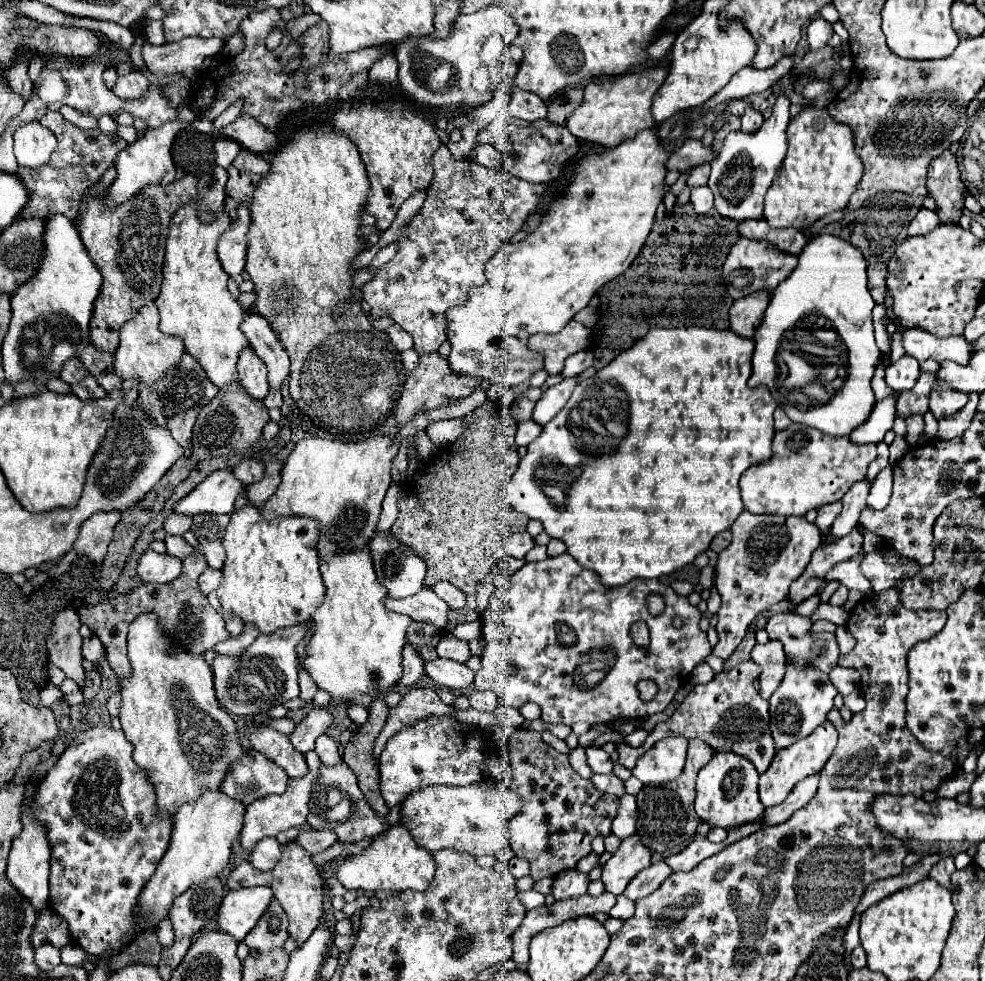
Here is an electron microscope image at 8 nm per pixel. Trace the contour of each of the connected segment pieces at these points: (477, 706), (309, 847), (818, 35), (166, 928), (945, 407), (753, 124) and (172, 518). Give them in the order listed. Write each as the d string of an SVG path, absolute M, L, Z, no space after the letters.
M474 690L468 696L468 700L470 700L470 706L474 710L486 710L486 712L494 712L498 708L498 704L500 704L498 698L494 696L494 692L478 692L478 690Z
M310 828L306 832L300 832L294 842L298 842L308 854L318 854L318 852L324 852L326 848L330 848L332 844L336 844L338 838L332 830L312 830Z
M816 18L808 24L808 46L812 50L824 48L826 40L832 36L832 24L828 24L824 18Z
M162 920L156 928L156 936L158 936L158 942L162 944L162 948L168 948L172 942L174 942L174 932L172 932L172 924L170 920Z
M934 386L930 392L930 412L936 420L948 418L968 402L968 394L946 386Z
M748 104L746 106L746 116L742 116L742 128L740 130L742 132L756 132L762 126L762 122L764 122L764 116Z
M170 514L166 520L164 520L164 530L168 534L184 534L186 530L190 530L190 524L192 520L188 516L178 516L178 514Z

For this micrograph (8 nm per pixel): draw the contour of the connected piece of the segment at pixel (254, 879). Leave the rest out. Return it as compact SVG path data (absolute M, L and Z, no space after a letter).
M242 862L230 872L226 886L230 890L238 890L246 886L270 886L270 880L272 880L270 872L260 872L250 862Z

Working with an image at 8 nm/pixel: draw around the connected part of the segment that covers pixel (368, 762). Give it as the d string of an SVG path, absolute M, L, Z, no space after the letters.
M374 698L366 724L362 724L354 732L342 756L346 766L350 766L350 770L356 774L364 798L380 816L386 816L390 808L386 808L386 802L382 800L382 794L378 788L378 764L372 754L374 752L372 748L374 748L376 736L386 724L386 718L388 718L388 706L384 698Z

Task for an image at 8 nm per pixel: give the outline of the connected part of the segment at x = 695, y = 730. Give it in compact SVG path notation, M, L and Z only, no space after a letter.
M752 660L738 664L730 670L722 670L720 674L714 676L712 682L708 684L698 684L678 706L674 716L666 722L660 722L646 738L646 742L638 748L618 744L618 762L622 766L633 769L640 756L652 748L658 740L666 736L686 736L688 740L698 738L706 746L710 746L714 752L734 752L738 756L748 758L758 774L766 772L776 748L774 740L770 736L770 726L768 726L768 700L764 700L758 690L754 688L754 680L760 676L762 668L756 666Z

